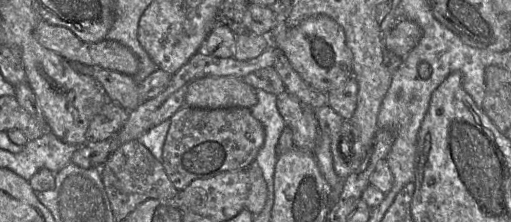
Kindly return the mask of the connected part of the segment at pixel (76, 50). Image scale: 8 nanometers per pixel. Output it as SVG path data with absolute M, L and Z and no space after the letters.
M44 20L38 23L33 33L36 40L43 47L57 53L71 63L101 67L132 77L138 72L139 61L137 56L128 47L117 41L103 40L98 43L84 42L69 29L62 26L49 24Z

